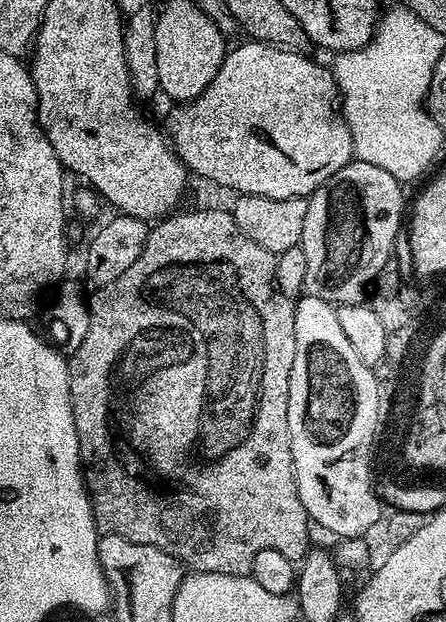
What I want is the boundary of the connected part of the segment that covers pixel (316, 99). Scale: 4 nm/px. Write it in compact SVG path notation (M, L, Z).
M249 38L238 48L230 47L225 53L225 60L219 66L219 74L211 78L211 86L207 86L201 94L193 100L187 100L176 105L177 108L169 116L169 128L167 127L167 139L177 156L185 163L186 169L221 188L234 188L234 193L242 196L262 196L263 198L306 198L312 196L314 190L323 186L335 170L347 166L354 159L351 132L345 125L344 115L339 107L339 93L337 90L337 79L333 77L332 71L313 60L308 60L301 50L292 48L276 48L273 44L264 44L258 40Z

